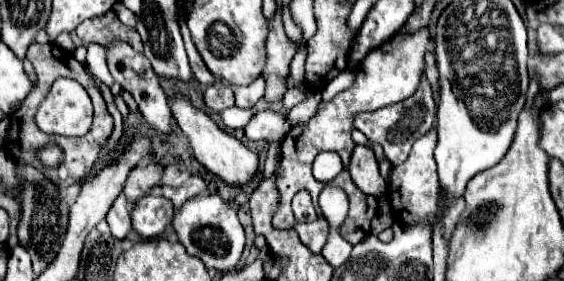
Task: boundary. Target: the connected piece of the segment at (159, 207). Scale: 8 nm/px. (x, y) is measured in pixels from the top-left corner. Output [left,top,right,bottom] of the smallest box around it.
[131,194,175,240]

